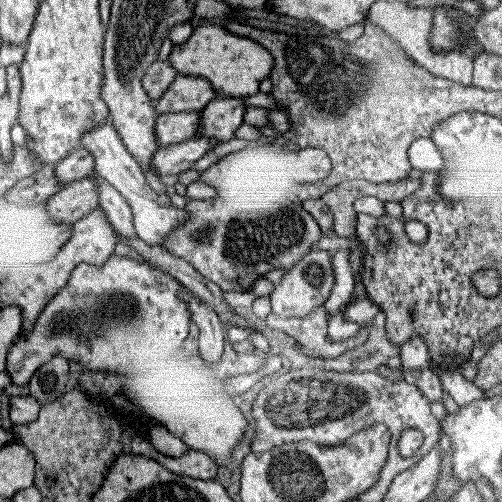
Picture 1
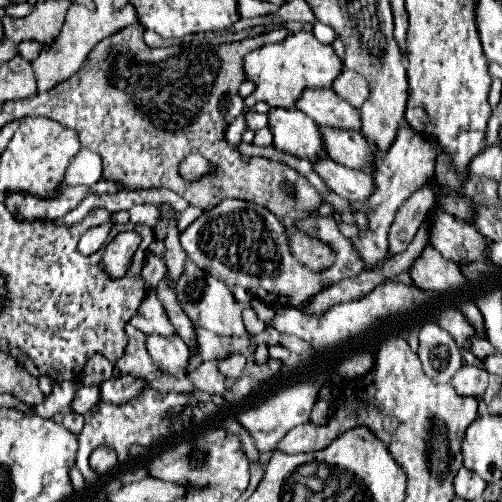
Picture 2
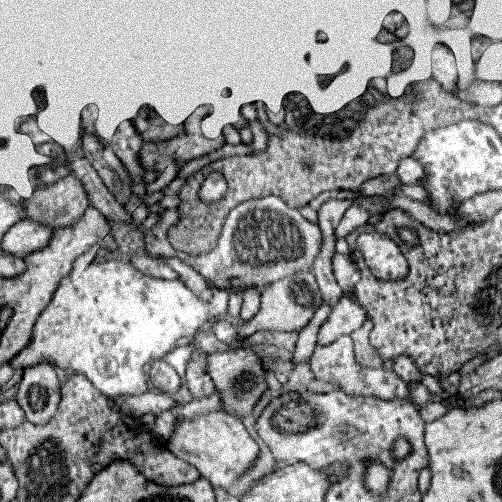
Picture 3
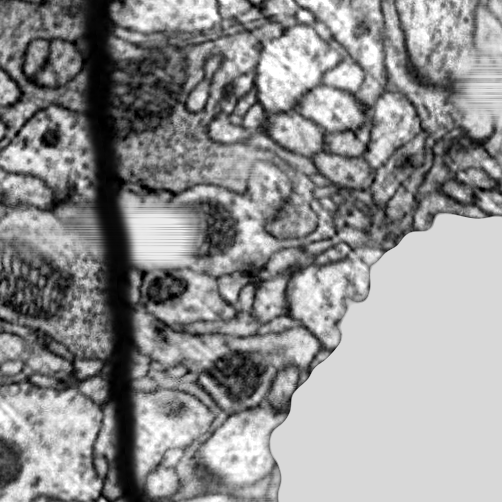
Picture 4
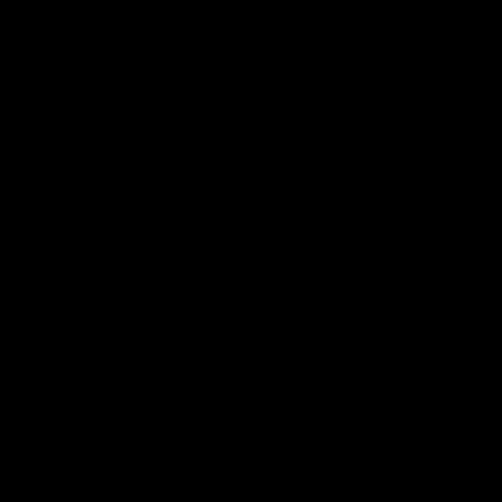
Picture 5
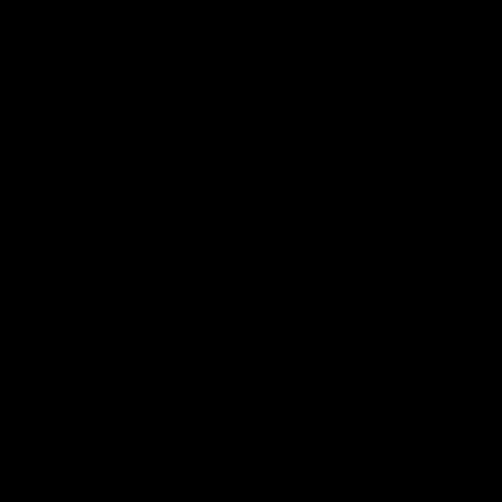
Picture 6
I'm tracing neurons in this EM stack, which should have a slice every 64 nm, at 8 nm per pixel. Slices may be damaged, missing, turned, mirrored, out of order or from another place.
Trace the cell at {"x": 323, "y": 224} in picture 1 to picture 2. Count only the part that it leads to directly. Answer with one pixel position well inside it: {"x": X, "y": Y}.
{"x": 188, "y": 217}

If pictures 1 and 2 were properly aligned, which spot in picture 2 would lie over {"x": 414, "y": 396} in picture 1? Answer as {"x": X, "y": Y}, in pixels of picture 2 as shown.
{"x": 97, "y": 414}

